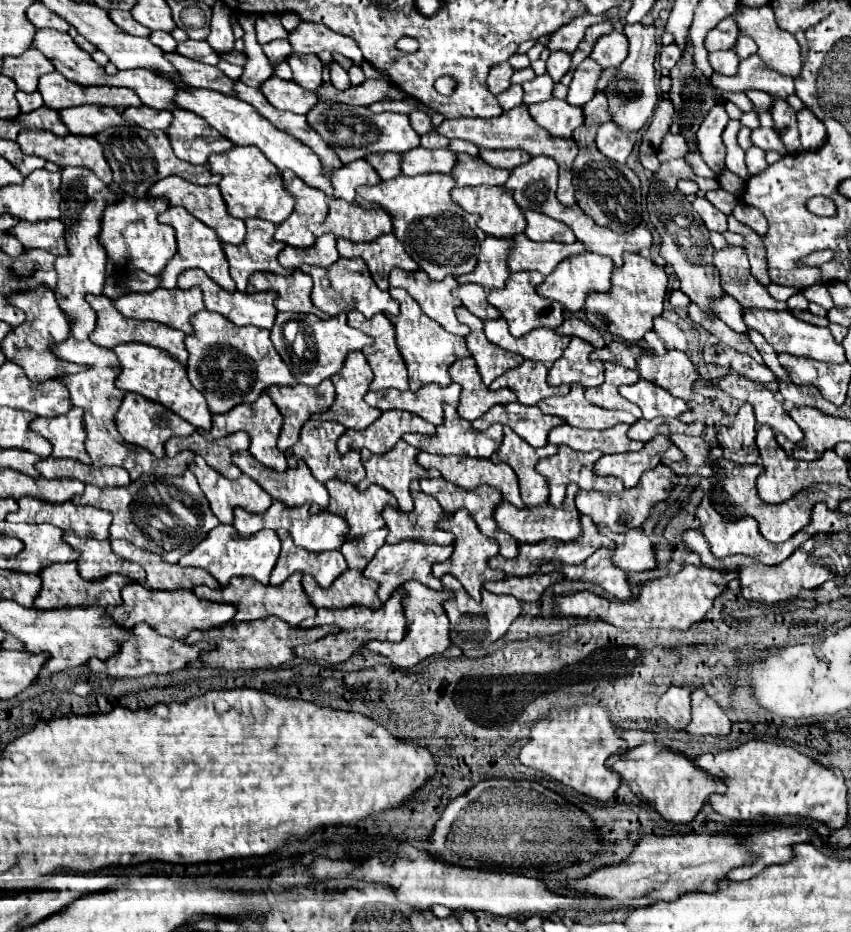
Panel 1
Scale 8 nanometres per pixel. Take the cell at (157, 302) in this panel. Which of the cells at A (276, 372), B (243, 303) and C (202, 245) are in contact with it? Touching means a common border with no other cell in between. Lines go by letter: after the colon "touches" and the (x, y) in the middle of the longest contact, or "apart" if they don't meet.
A: touches (192, 330)
B: touches (192, 287)
C: touches (167, 289)

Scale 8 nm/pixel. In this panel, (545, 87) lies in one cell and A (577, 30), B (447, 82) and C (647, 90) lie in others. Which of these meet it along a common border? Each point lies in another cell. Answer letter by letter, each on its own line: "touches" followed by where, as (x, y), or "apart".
A: apart
B: apart
C: apart

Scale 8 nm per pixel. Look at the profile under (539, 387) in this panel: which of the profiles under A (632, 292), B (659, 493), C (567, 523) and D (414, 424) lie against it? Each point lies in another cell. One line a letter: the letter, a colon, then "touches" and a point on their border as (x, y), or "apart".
A: apart
B: apart
C: apart
D: apart

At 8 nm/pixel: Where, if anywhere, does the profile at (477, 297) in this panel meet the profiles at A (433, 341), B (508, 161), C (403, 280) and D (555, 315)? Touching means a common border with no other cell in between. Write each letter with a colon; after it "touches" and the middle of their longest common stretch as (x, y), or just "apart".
A: apart
B: apart
C: touches (455, 296)
D: touches (492, 305)

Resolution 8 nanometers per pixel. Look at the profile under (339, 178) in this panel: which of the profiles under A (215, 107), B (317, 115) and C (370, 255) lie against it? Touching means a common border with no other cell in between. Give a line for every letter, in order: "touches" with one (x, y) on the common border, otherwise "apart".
A: touches (331, 184)
B: touches (353, 161)
C: apart

